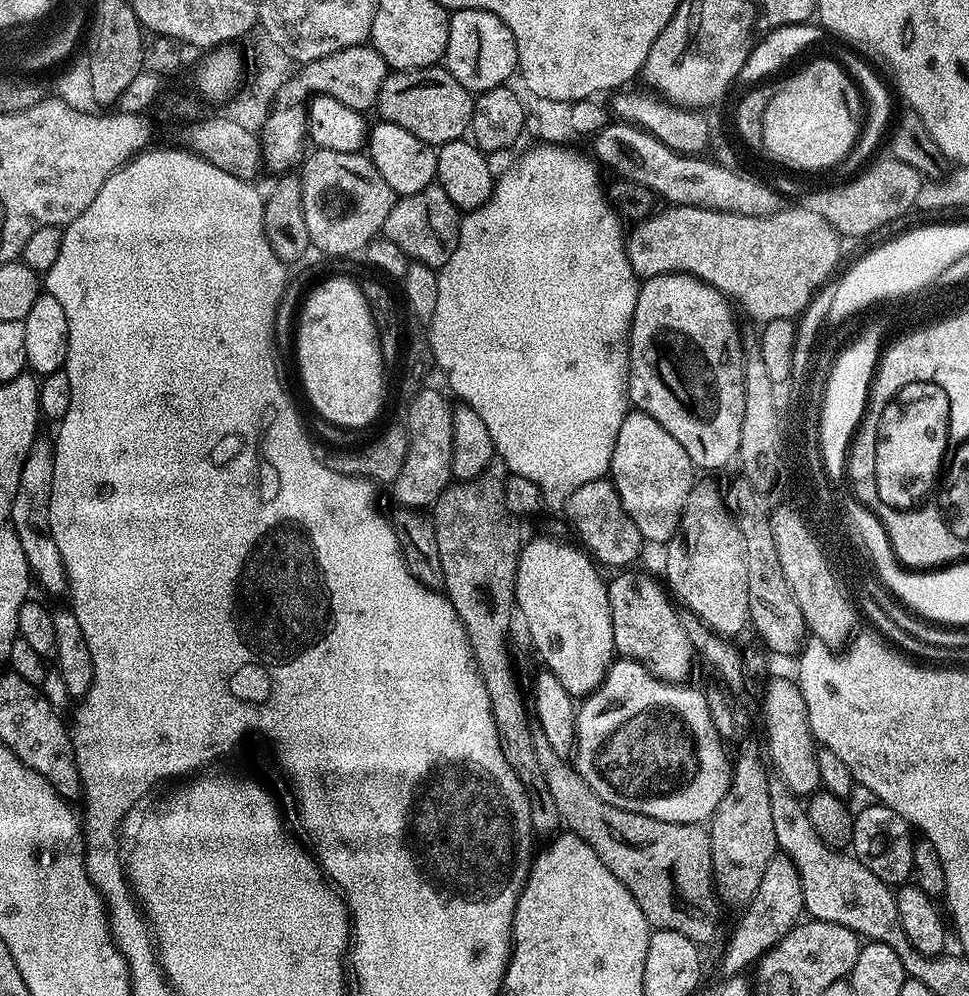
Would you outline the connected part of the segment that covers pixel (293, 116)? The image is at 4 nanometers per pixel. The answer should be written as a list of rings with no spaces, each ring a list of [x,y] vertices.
[[[367,43],[353,48],[344,48],[340,52],[330,54],[326,58],[318,58],[303,65],[280,90],[276,102],[268,116],[262,131],[264,159],[267,167],[272,167],[276,174],[289,171],[292,163],[302,156],[300,147],[306,144],[308,131],[308,109],[306,107],[313,94],[333,96],[338,102],[349,104],[356,112],[367,113],[368,108],[377,107],[382,84],[389,74],[389,66],[378,54],[378,50]]]

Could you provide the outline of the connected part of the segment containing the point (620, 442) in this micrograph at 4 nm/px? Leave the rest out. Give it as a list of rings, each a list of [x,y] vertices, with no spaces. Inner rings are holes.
[[[629,411],[622,422],[622,430],[618,430],[618,438],[614,444],[610,479],[612,485],[618,490],[618,498],[622,498],[622,506],[630,518],[634,518],[634,526],[644,535],[649,545],[667,545],[668,541],[676,534],[680,527],[680,515],[682,506],[686,506],[686,494],[690,494],[693,484],[697,483],[698,472],[694,467],[690,454],[654,422],[645,412]]]

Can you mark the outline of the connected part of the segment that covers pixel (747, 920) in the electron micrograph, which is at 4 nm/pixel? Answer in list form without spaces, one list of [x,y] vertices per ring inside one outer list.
[[[778,854],[769,862],[754,898],[747,901],[745,908],[748,909],[745,910],[744,917],[733,928],[728,938],[728,945],[720,956],[721,977],[747,973],[749,971],[747,968],[759,962],[789,930],[796,927],[801,919],[804,912],[802,884],[796,867],[788,856]]]

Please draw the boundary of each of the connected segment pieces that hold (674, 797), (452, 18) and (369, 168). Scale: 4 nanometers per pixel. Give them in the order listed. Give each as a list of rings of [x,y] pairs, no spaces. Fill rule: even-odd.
[[[613,659],[604,681],[579,701],[576,709],[574,766],[598,794],[622,810],[634,810],[662,822],[698,824],[707,821],[732,781],[733,761],[725,741],[710,722],[707,695],[684,682],[662,680],[639,660]]]
[[[457,8],[448,18],[448,45],[444,51],[443,63],[448,72],[462,82],[468,91],[479,94],[498,88],[509,83],[511,76],[518,72],[520,52],[516,49],[516,39],[502,22],[494,14],[477,8]]]
[[[316,148],[305,155],[302,160],[304,169],[298,172],[302,182],[302,204],[306,214],[306,230],[308,239],[316,244],[328,256],[352,256],[363,253],[364,247],[381,235],[386,214],[395,206],[398,199],[390,186],[386,186],[386,178],[378,174],[367,155],[360,152],[339,152]]]

